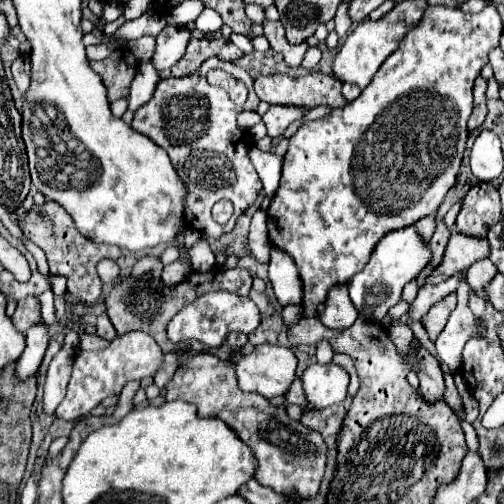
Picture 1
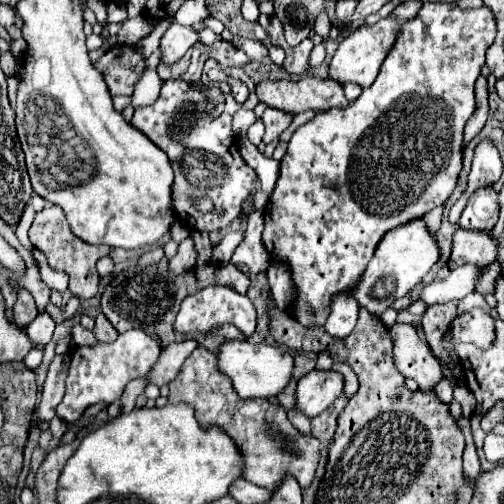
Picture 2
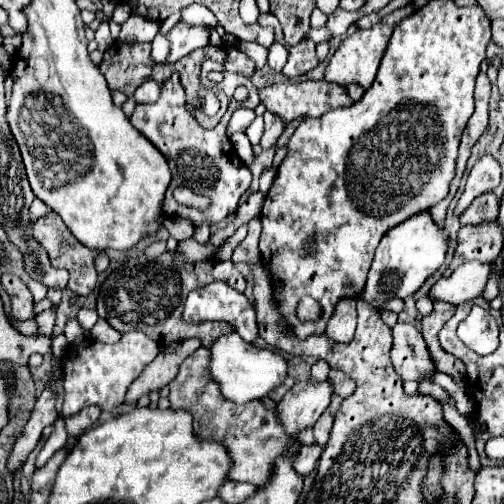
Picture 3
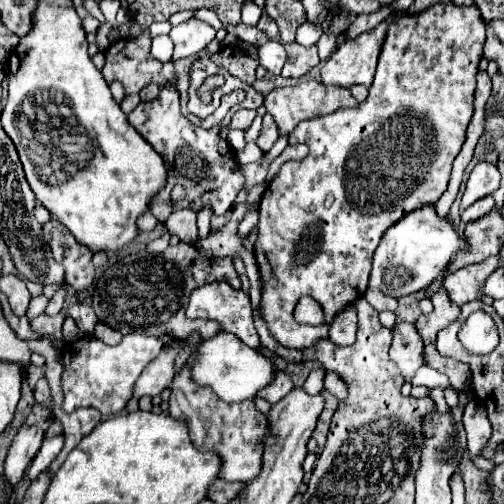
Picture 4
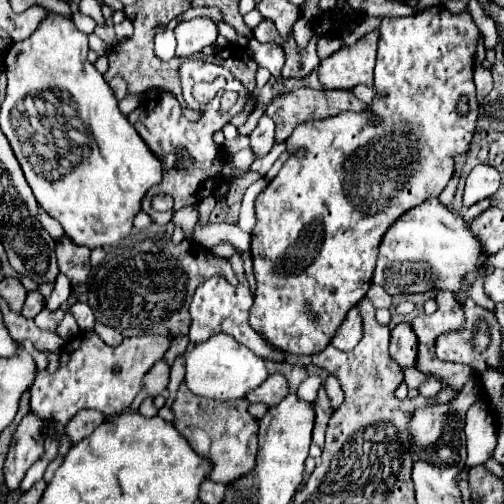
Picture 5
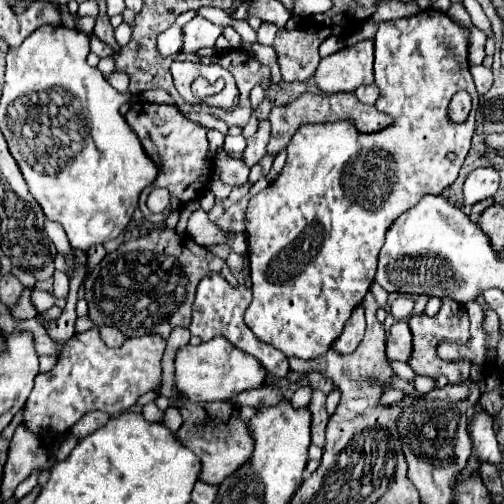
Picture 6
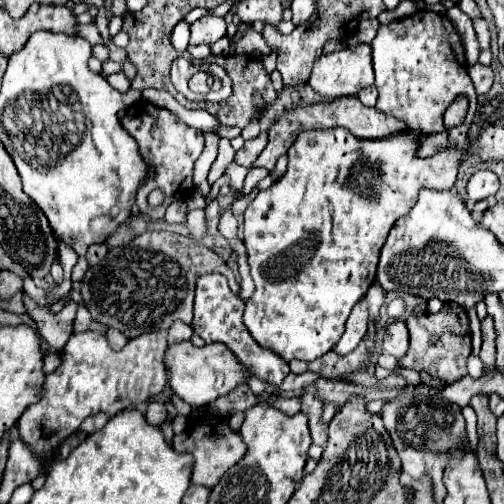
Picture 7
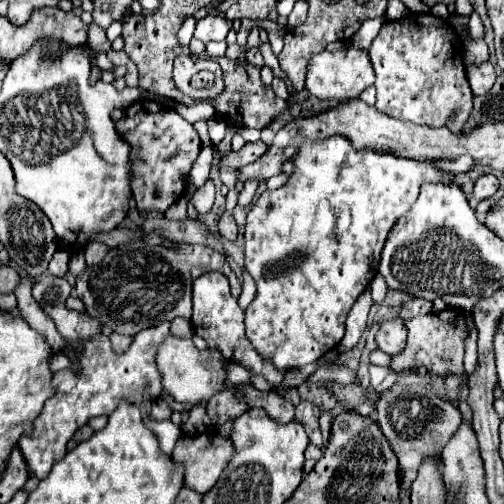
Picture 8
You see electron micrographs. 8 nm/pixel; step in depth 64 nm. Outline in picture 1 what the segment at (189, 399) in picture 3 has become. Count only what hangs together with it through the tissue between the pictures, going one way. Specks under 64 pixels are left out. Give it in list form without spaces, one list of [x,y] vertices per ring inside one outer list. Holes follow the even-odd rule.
[[[207,351],[197,354],[184,368],[178,368],[174,378],[166,384],[166,400],[186,400],[198,408],[200,416],[218,416],[228,420],[234,432],[252,448],[252,452],[256,452],[256,480],[260,484],[286,496],[294,494],[302,500],[318,496],[328,454],[322,434],[298,420],[292,420],[284,406],[272,406],[260,394],[242,392],[238,388],[236,364],[232,360],[220,360]]]

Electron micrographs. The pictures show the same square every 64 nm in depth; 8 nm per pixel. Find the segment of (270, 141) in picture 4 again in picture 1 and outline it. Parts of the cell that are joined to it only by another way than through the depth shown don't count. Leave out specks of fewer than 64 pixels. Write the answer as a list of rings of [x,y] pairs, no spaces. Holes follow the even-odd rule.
[[[270,106],[268,112],[262,116],[266,128],[268,128],[268,136],[276,138],[282,136],[284,130],[294,122],[294,120],[302,120],[306,116],[308,108],[296,108],[296,106]]]

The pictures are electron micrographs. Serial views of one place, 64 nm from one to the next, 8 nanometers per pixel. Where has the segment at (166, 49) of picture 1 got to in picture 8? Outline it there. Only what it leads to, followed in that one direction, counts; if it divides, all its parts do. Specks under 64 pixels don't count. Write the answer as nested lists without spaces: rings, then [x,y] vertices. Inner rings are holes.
[[[206,16],[202,20],[196,22],[196,30],[194,30],[194,38],[202,40],[202,42],[210,42],[210,40],[226,40],[228,30],[232,28],[232,22],[220,16]]]

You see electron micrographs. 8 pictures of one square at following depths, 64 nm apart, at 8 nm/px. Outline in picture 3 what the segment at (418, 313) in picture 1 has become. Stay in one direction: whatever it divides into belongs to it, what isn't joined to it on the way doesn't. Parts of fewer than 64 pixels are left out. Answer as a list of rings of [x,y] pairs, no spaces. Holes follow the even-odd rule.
[[[468,262],[458,266],[448,278],[440,278],[428,292],[430,300],[444,300],[452,304],[460,304],[472,300],[482,294],[484,284],[488,280],[490,266],[480,262]]]

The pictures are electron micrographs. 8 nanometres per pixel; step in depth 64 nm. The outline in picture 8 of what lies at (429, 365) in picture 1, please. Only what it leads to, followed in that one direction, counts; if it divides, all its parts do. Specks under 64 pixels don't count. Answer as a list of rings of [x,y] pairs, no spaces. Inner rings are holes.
[[[392,318],[382,322],[378,334],[376,334],[376,344],[380,350],[384,350],[390,356],[396,356],[404,350],[406,344],[406,326],[402,318]]]

